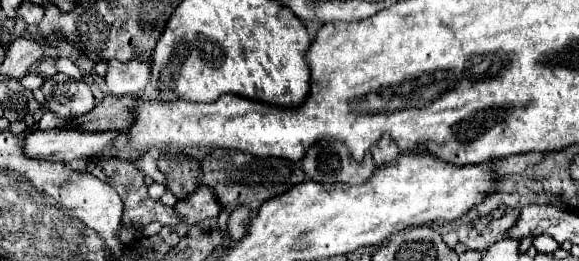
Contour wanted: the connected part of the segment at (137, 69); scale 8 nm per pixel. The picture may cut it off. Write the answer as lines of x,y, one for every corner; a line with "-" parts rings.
139,58
131,62
109,60
105,82
113,96
141,94
149,82
149,66
147,62
141,62

